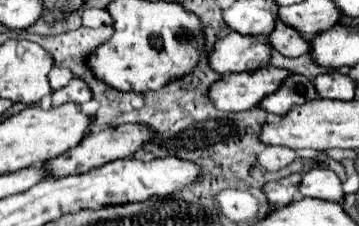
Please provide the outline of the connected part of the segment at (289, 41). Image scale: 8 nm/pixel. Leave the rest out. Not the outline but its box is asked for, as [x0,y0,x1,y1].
[268,20,310,58]

